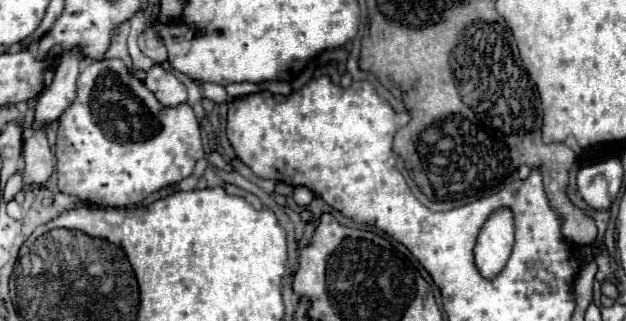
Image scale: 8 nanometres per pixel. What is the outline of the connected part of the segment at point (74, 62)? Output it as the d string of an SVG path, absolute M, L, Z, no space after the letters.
M77 49L65 51L61 55L53 83L43 91L37 101L31 129L45 129L53 121L57 121L61 113L75 101L75 81L79 77L81 61L83 55Z

